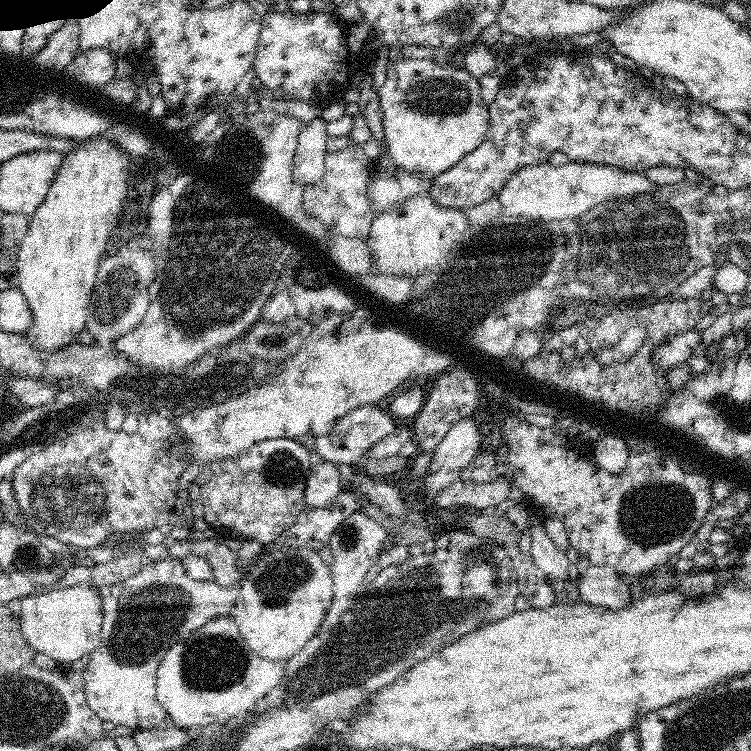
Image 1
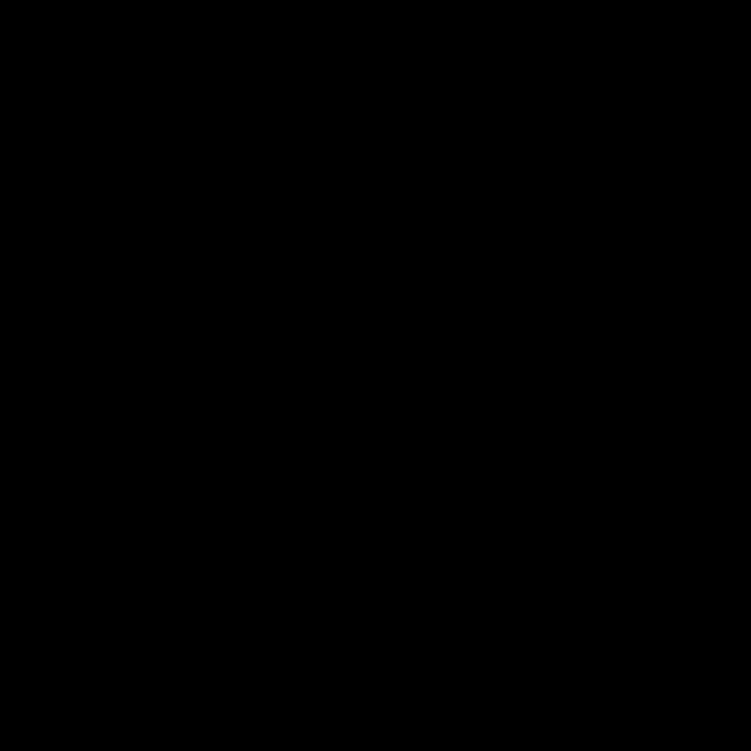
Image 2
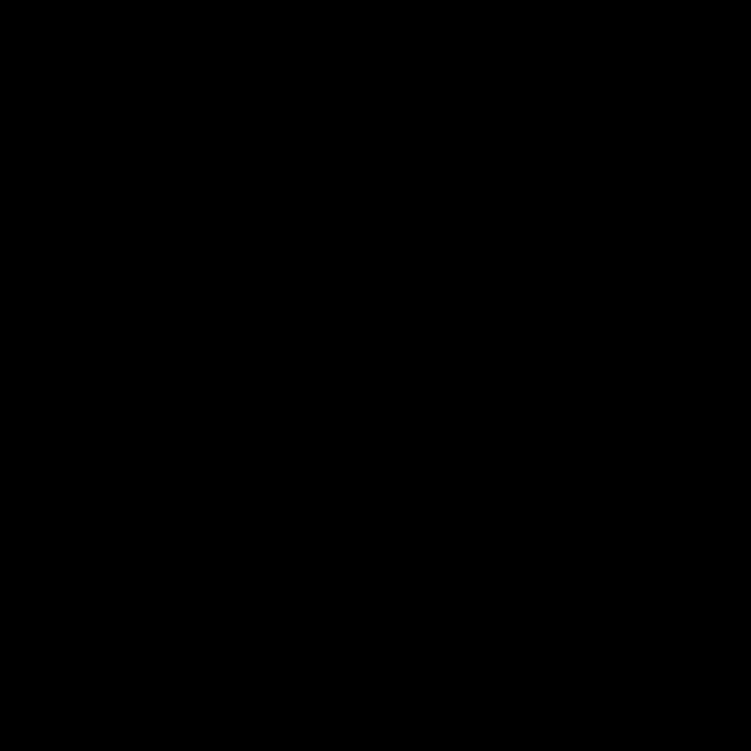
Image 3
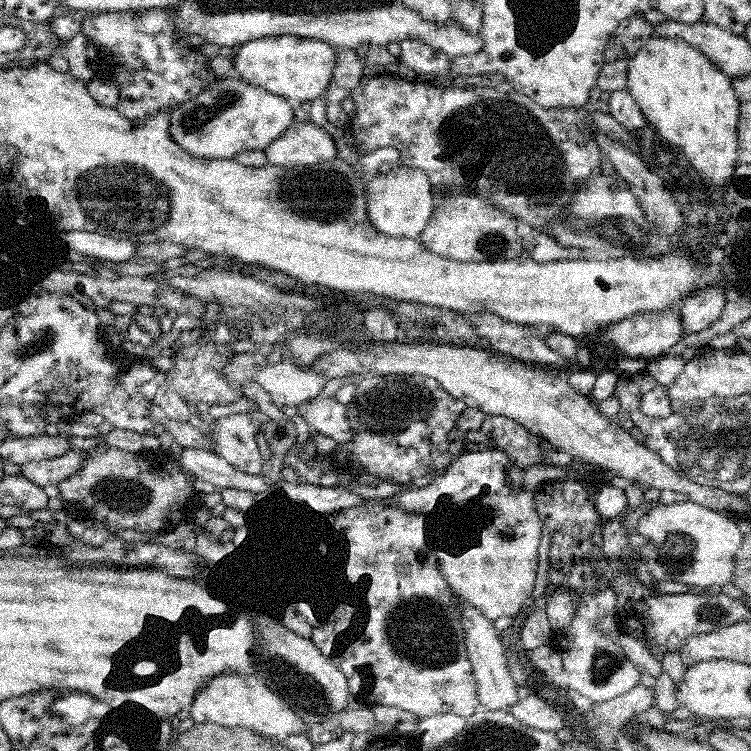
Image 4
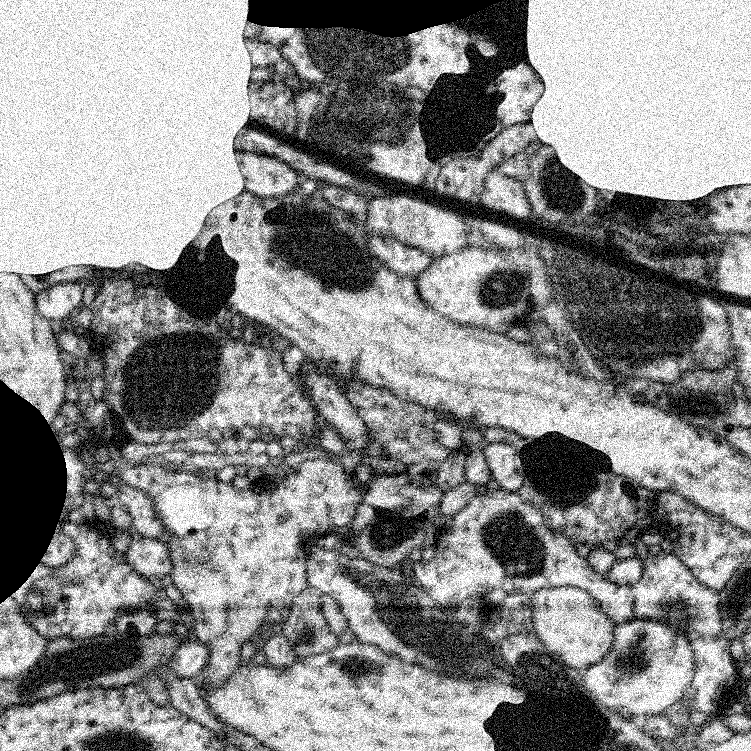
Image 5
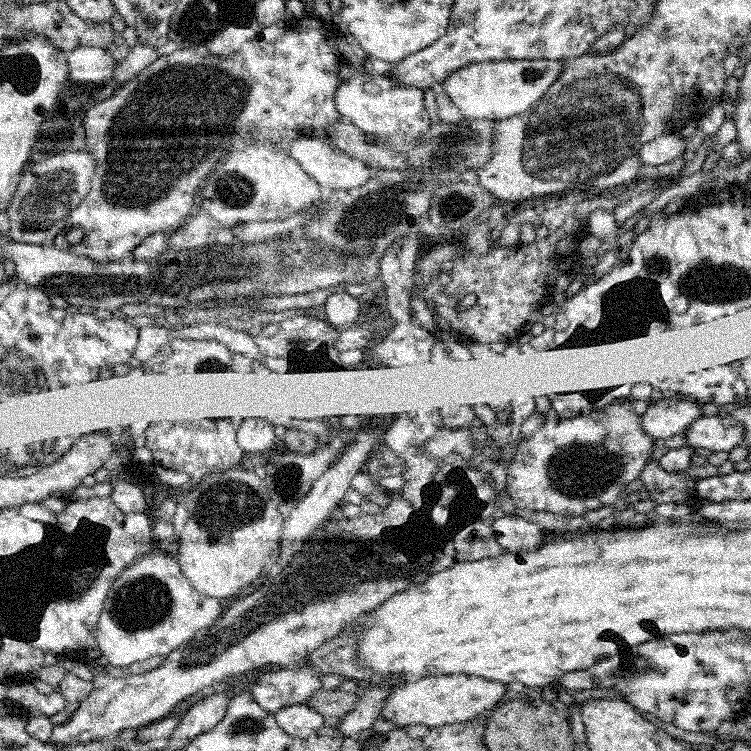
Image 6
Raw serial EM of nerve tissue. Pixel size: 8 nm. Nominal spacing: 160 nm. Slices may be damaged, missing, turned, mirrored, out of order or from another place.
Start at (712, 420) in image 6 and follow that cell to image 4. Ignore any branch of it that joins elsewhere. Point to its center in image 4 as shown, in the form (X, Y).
(48, 472)

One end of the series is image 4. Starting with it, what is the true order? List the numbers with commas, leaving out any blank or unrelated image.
4, 6, 1, 5

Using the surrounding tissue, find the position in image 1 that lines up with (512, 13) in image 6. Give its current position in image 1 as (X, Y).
(559, 116)

